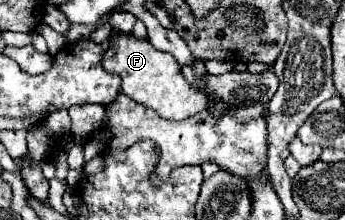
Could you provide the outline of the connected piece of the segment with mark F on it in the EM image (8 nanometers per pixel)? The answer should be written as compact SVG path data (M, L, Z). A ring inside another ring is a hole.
M111 30L109 48L103 54L103 68L121 78L121 92L125 96L155 110L163 118L183 120L201 112L209 104L209 98L197 88L193 90L193 86L181 76L177 60L173 60L167 52L153 48L147 38Z

